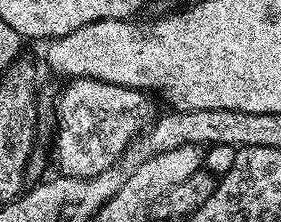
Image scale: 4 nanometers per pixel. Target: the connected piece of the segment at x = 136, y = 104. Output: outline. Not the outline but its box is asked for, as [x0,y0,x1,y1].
[58,77,152,177]

